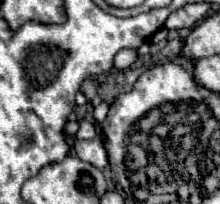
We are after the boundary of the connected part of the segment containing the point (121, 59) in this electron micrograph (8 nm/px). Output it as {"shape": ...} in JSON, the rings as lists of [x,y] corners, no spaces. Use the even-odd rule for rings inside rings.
{"shape":[[[123,49],[123,51],[119,51],[119,53],[115,55],[113,65],[115,65],[115,69],[127,69],[135,59],[137,59],[135,49]]]}

